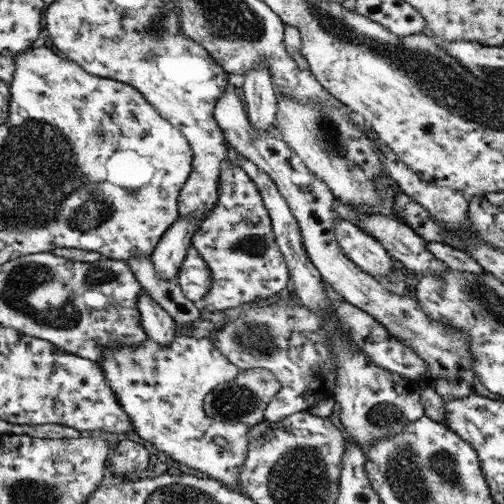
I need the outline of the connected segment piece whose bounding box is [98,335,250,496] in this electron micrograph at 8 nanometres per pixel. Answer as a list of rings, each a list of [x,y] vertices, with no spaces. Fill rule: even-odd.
[[[179,335],[169,342],[169,347],[152,339],[127,347],[106,347],[98,363],[142,440],[152,442],[172,460],[208,474],[212,480],[223,481],[247,496],[241,490],[239,474],[247,459],[250,426],[222,422],[208,415],[204,407],[205,397],[220,384],[236,380],[240,370],[209,338]],[[216,437],[224,437],[227,444],[216,443]]]

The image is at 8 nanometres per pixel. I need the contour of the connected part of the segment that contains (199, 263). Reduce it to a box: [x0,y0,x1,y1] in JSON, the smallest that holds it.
[176,246,212,301]

